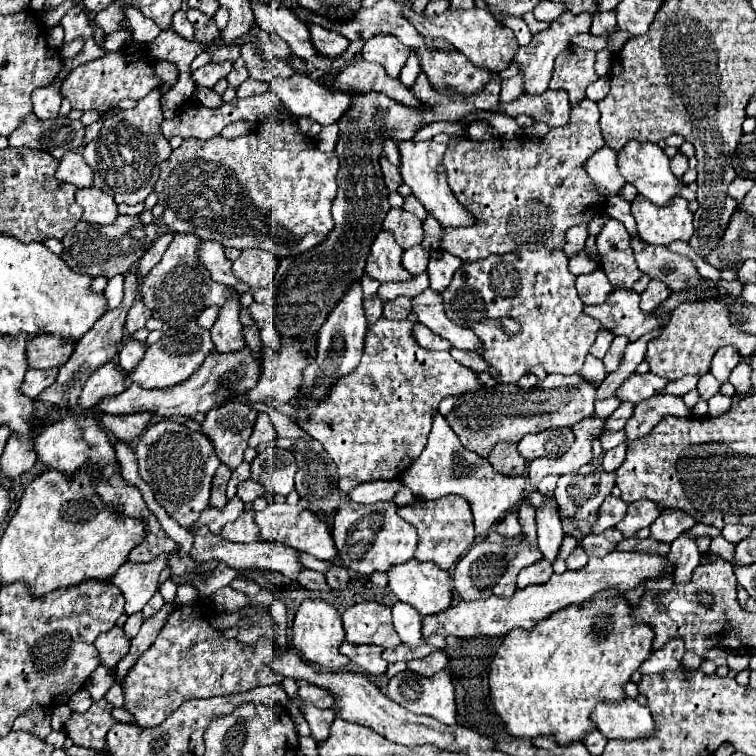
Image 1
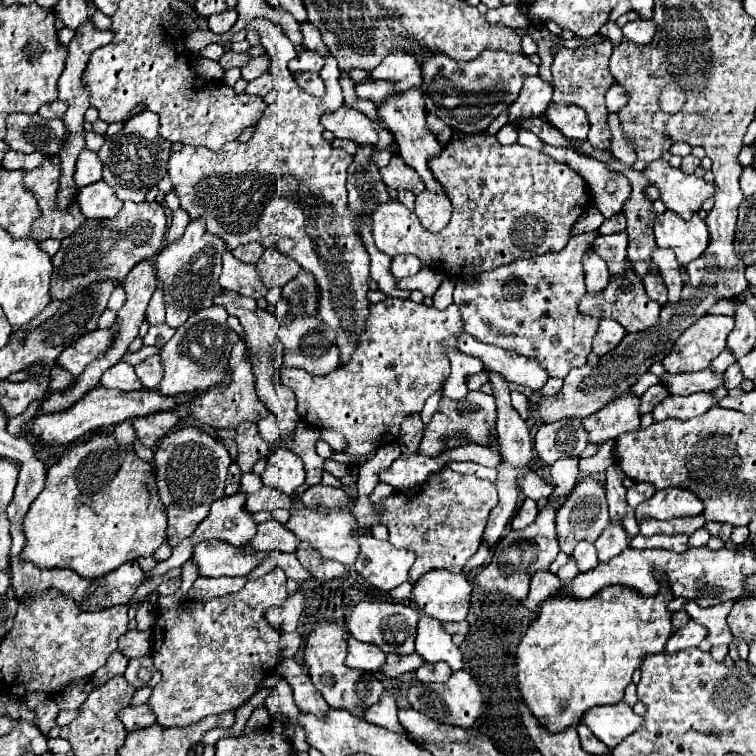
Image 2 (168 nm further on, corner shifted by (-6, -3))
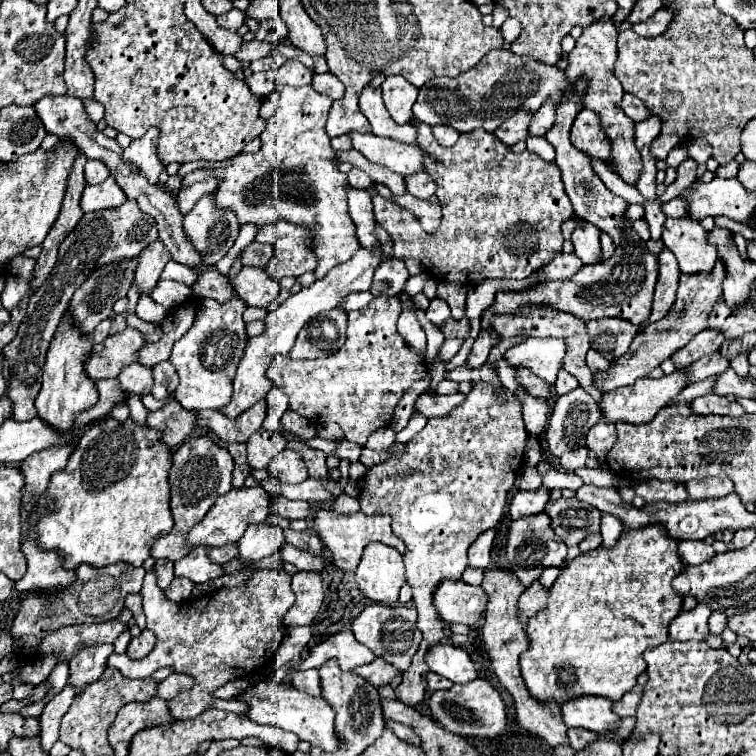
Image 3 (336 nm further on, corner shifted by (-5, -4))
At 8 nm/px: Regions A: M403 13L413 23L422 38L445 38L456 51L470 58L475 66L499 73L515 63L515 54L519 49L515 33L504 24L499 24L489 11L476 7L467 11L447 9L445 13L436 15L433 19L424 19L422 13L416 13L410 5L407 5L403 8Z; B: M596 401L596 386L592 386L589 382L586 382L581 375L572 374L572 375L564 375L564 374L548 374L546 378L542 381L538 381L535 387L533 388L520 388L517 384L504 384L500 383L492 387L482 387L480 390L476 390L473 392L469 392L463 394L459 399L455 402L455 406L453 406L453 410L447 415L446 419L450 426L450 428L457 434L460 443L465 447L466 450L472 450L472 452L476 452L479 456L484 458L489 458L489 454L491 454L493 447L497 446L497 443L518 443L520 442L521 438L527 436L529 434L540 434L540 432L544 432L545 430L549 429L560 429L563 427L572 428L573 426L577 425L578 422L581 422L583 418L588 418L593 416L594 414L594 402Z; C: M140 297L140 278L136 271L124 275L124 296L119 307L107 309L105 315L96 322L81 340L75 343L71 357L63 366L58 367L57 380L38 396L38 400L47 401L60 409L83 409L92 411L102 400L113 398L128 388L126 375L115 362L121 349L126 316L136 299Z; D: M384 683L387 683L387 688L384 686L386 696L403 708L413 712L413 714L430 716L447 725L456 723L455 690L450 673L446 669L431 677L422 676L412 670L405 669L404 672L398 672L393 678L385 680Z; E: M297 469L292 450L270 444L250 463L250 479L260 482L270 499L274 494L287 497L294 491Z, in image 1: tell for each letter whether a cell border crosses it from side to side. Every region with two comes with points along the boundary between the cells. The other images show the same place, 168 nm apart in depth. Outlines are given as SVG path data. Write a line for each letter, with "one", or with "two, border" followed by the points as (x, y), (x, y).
A: one
B: one
C: two, border (114, 362), (108, 361), (103, 363), (84, 381), (77, 397), (78, 406)
D: one
E: one

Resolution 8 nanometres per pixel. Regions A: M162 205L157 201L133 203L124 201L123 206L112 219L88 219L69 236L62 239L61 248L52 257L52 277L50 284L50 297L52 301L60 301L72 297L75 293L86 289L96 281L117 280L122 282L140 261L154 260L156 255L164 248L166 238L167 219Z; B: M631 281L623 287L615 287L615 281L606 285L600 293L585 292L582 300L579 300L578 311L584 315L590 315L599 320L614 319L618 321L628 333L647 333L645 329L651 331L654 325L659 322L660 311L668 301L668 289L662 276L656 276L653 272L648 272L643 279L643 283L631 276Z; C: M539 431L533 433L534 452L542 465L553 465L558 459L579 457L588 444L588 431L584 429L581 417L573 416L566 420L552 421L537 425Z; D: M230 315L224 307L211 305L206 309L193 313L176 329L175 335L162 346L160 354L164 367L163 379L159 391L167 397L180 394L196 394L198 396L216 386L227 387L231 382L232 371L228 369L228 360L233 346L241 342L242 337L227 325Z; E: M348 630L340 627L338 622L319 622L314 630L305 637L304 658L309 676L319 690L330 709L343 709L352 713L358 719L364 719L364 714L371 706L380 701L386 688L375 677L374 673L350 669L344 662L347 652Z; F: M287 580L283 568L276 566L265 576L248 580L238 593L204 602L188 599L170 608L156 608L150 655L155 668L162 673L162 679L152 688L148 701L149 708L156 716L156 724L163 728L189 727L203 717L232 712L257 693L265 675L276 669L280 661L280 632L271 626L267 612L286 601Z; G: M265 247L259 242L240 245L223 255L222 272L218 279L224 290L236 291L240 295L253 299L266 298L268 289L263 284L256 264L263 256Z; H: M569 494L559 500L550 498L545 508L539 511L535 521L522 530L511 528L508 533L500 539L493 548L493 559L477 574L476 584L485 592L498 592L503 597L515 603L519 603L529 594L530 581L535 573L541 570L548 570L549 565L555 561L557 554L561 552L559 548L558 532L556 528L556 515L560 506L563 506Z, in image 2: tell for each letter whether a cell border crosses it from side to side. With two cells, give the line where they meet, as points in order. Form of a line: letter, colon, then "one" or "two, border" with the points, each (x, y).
A: one
B: two, border (643, 282), (645, 292), (662, 306)
C: one
D: one
E: one
F: one
G: two, border (231, 250), (237, 258), (244, 262), (255, 264)
H: one

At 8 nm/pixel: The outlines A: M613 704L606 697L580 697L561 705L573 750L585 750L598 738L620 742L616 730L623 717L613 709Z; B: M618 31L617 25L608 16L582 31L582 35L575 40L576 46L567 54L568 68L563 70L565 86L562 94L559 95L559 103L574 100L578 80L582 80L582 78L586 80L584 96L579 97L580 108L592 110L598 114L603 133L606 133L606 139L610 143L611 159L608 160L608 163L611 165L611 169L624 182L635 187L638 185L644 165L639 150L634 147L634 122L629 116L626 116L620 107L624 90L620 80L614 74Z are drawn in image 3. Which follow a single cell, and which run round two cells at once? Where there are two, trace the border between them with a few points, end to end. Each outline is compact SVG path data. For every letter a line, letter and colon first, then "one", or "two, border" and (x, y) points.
A: two, border (569, 729), (571, 727), (583, 727), (599, 737)
B: one

